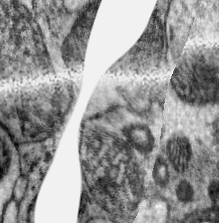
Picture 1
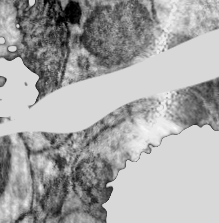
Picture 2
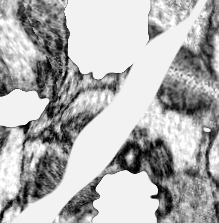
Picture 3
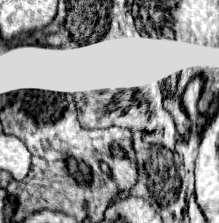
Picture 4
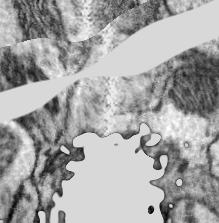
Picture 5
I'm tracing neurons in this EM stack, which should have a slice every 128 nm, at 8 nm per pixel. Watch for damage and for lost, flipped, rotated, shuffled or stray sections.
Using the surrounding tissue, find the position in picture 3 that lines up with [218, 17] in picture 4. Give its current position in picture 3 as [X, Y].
[5, 54]

